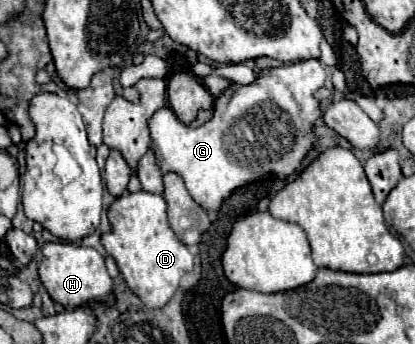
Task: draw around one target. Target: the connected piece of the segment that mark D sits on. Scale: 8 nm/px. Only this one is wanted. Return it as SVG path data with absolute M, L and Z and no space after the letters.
M147 191L123 193L109 207L107 217L111 231L101 235L101 245L117 261L125 283L133 289L133 293L137 293L137 297L141 297L141 301L145 301L145 305L165 305L177 291L181 277L193 271L195 259L169 225L167 201L161 195Z

